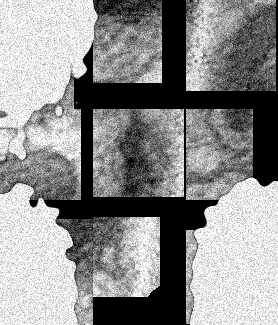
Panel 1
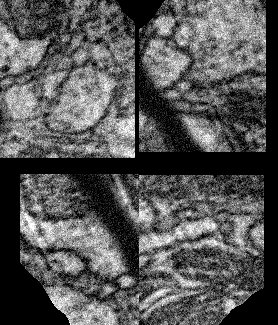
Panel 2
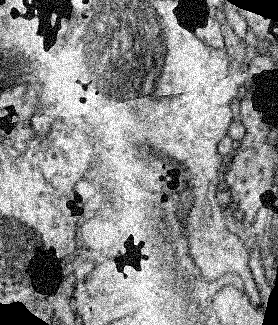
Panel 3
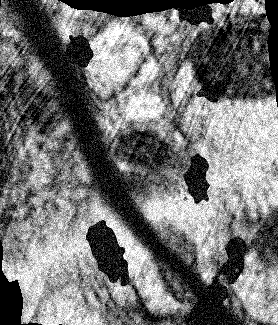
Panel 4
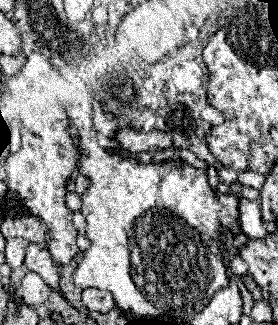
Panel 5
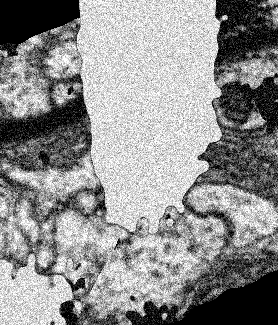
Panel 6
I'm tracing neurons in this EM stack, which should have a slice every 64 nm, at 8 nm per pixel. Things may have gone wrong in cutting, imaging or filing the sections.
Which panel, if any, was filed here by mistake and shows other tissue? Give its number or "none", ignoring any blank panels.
none

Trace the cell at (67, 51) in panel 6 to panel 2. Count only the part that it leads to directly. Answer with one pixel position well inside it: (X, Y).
(160, 65)

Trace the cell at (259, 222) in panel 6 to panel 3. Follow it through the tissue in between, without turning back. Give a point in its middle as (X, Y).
(130, 76)

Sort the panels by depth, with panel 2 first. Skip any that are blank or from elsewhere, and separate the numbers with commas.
2, 4, 3, 5, 1, 6

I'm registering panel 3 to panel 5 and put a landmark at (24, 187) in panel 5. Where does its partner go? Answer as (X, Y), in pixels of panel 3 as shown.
(277, 156)

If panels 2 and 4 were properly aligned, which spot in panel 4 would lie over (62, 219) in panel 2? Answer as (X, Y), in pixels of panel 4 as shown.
(166, 282)

